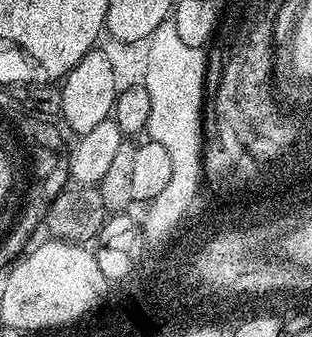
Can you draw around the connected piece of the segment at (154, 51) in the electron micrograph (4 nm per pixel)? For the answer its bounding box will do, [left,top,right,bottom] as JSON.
[142,18,207,154]

